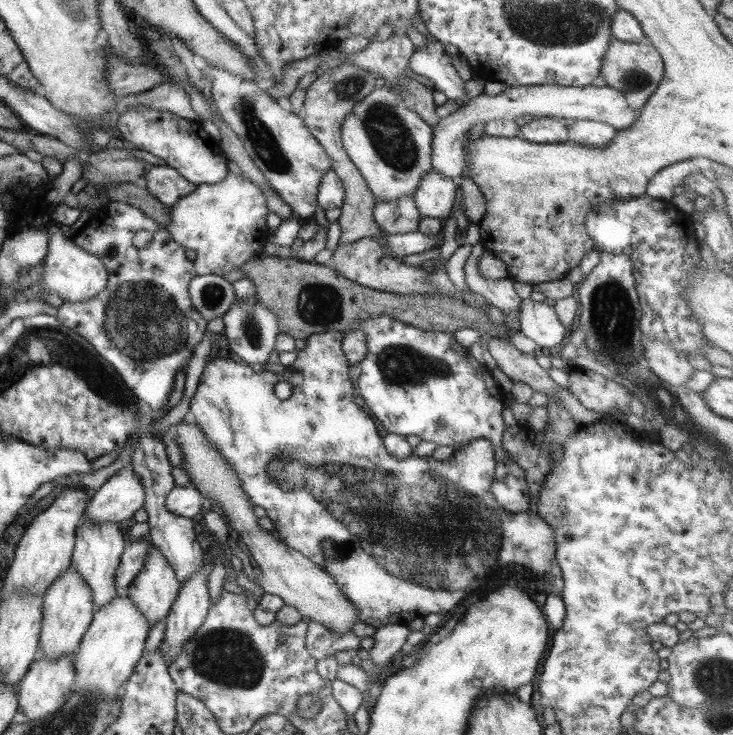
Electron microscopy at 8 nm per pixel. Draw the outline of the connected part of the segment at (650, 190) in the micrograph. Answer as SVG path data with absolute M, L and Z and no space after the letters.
M677 161L656 172L645 186L645 194L654 199L670 200L671 190L680 185L683 178L699 170L690 161Z

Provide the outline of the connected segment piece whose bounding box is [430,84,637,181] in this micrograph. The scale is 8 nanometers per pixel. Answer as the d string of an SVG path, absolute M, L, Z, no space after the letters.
M531 84L507 88L500 94L489 96L481 93L471 98L465 106L460 106L449 115L440 118L432 127L431 166L432 170L457 181L465 168L463 139L475 123L485 124L491 119L513 119L519 122L522 116L530 114L555 119L595 120L613 126L615 130L623 130L631 126L637 118L637 111L629 109L621 92L607 86L561 86L559 84Z

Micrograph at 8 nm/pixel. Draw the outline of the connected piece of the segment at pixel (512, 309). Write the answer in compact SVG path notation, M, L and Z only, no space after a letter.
M470 254L464 262L464 280L468 290L483 296L488 304L492 304L502 313L517 316L521 299L511 285L513 280L511 278L499 278L499 280L483 278L477 268L479 258L480 256Z

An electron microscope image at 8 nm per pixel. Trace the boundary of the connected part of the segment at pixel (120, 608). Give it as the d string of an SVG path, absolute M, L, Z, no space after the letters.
M117 594L111 602L95 609L85 634L79 640L78 648L69 656L77 674L73 679L73 691L83 694L95 692L101 700L116 698L119 688L144 654L149 629L149 624L126 594Z

